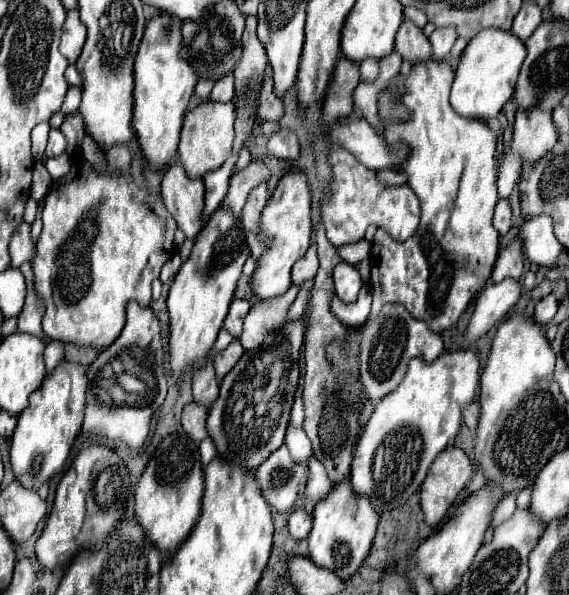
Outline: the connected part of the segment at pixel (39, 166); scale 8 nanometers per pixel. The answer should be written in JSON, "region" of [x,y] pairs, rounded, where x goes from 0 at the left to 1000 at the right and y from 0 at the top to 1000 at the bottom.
{"region":[[[65,271],[65,274],[62,274],[62,287],[58,287],[54,331],[58,331],[58,334],[65,334],[65,338],[72,338],[72,334],[79,331],[83,318],[90,314],[90,308],[93,308],[93,301],[90,301],[90,294],[83,291],[79,274],[76,274],[76,271]]]}

